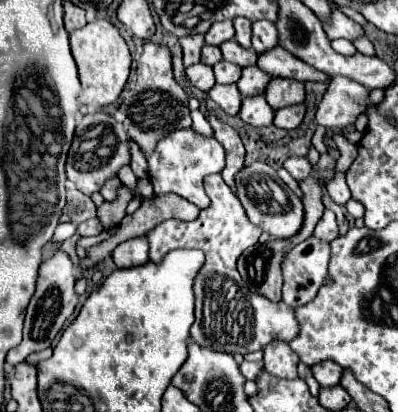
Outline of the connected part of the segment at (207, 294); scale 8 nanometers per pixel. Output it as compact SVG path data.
M220 174L206 176L204 188L212 204L202 210L194 222L166 220L146 234L150 242L152 262L162 262L162 258L174 248L200 248L206 254L204 272L196 278L194 284L196 322L190 330L192 340L200 346L228 354L264 350L264 346L272 340L294 340L294 336L298 336L298 320L294 316L294 308L286 306L284 302L274 304L254 290L240 288L240 274L236 270L236 262L246 248L258 242L262 230L248 220L240 200L228 188Z

